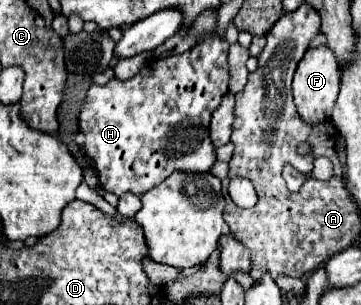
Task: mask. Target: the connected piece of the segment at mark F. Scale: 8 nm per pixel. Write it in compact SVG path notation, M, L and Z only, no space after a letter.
M326 45L310 47L298 63L292 87L294 87L294 103L298 107L300 117L304 117L306 123L318 123L330 119L340 89L340 65L336 55L332 55L332 51L328 51Z

